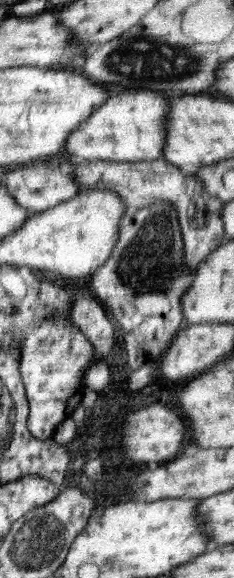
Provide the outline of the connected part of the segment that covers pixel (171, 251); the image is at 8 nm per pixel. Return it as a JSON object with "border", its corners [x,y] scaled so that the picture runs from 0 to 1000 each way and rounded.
{"border":[[[667,348],[611,362],[547,363],[521,377],[521,388],[509,388],[509,415],[474,443],[380,479],[406,510],[457,538],[474,538],[474,545],[534,576],[530,590],[551,597],[543,630],[568,644],[615,630],[671,630],[726,599],[731,587],[791,564],[774,514],[786,514],[799,500],[816,497],[825,479],[782,458],[782,424],[761,365],[735,358],[726,348]]]}

